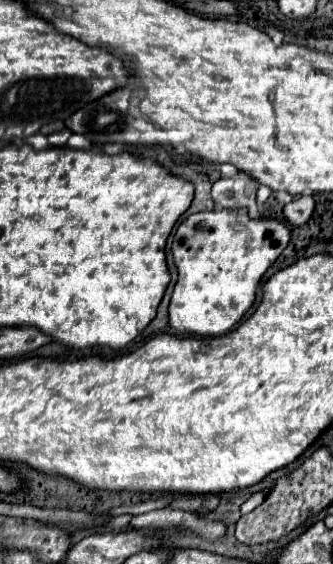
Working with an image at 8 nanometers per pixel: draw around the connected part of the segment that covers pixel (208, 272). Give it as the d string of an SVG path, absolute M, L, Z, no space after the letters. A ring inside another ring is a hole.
M246 208L210 210L188 216L176 230L172 242L174 262L178 264L178 284L170 302L170 328L178 334L220 336L226 334L256 300L256 290L264 272L278 260L290 244L290 230L274 218L250 218Z

